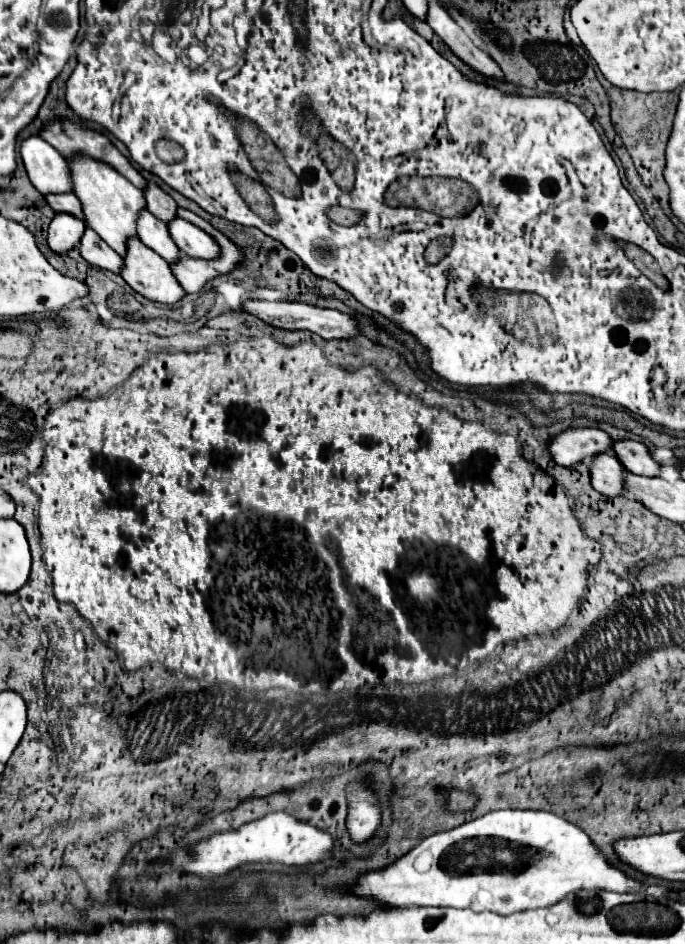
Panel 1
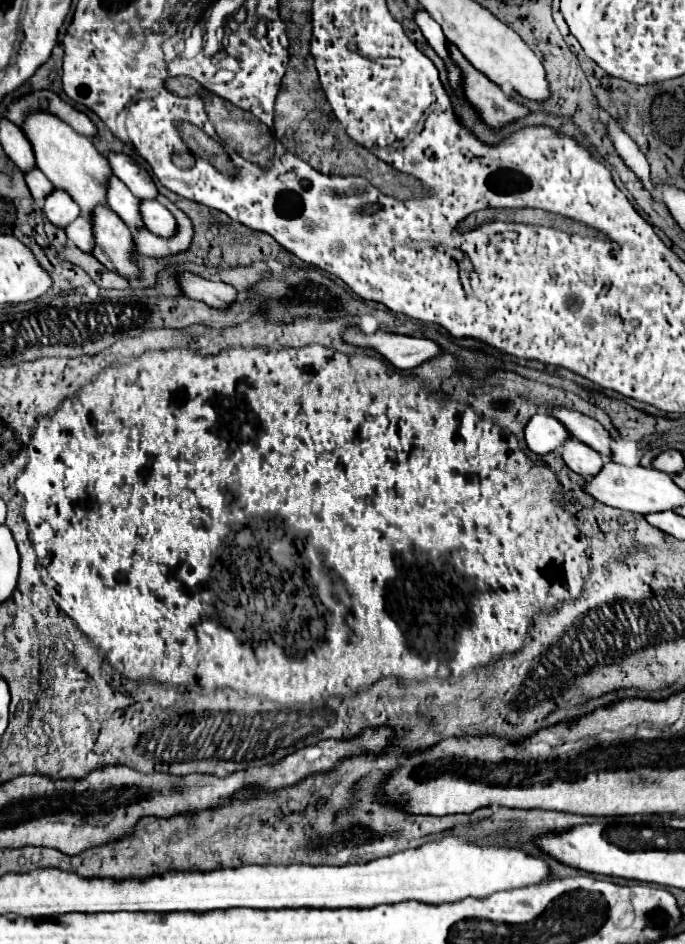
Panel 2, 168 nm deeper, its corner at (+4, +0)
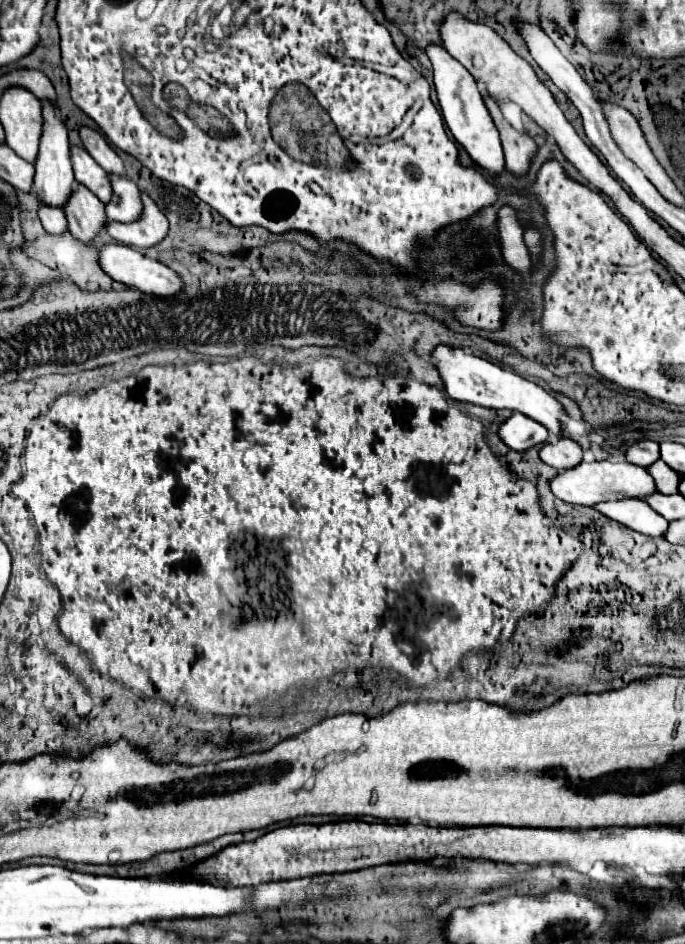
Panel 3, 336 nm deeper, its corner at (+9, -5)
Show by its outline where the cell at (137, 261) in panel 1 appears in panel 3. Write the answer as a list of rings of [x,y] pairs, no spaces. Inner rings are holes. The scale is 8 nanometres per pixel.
[[[77,185],[63,209],[71,235],[81,243],[91,243],[103,231],[103,223],[109,223],[103,207],[105,205],[87,187]]]

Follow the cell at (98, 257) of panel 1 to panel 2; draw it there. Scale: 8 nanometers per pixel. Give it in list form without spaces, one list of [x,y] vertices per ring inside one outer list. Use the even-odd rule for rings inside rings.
[[[78,216],[74,222],[70,222],[66,228],[64,228],[68,240],[72,244],[76,244],[80,250],[92,250],[92,224],[88,218],[84,216]]]

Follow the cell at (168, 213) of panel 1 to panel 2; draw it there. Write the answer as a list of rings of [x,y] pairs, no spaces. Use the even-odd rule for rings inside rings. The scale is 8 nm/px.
[[[108,152],[106,158],[110,162],[112,172],[132,190],[132,194],[136,198],[156,198],[158,190],[150,178],[150,174],[140,164],[136,164],[128,154]]]

